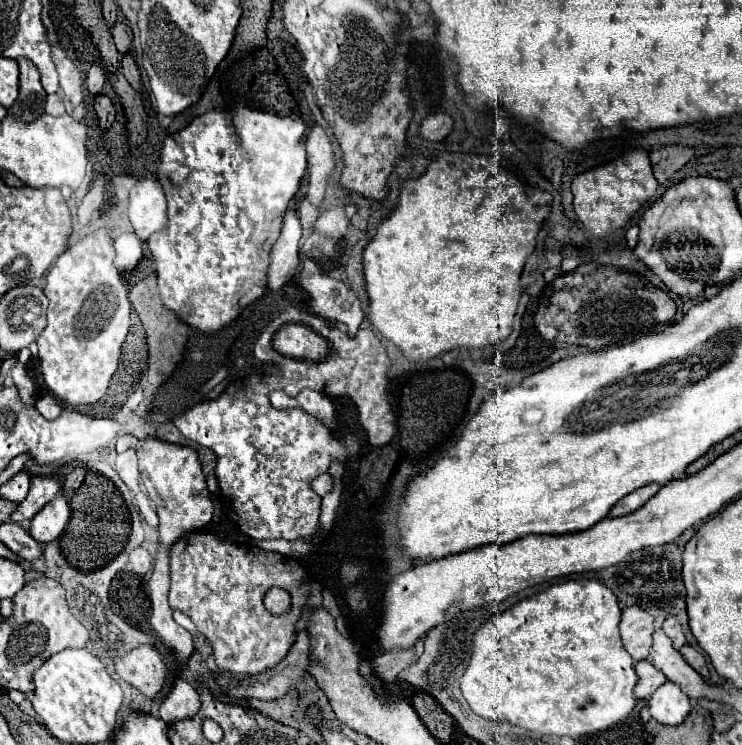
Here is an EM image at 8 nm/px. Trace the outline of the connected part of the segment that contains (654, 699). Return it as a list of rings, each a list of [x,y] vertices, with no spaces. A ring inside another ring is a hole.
[[[665,682],[649,698],[649,710],[657,722],[675,726],[685,720],[685,716],[691,710],[691,704],[689,704],[687,694],[683,694],[683,690],[677,684]]]

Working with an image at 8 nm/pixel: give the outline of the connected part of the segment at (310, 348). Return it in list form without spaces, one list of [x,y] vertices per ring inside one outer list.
[[[293,322],[281,326],[281,330],[273,336],[273,348],[285,356],[313,362],[321,362],[331,350],[327,338],[321,338],[321,334],[313,332],[305,324]]]

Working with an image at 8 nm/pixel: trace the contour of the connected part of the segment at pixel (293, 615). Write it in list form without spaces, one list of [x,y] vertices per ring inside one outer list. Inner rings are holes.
[[[193,530],[181,536],[171,548],[169,606],[189,616],[193,624],[199,628],[199,632],[211,642],[215,652],[215,662],[221,672],[257,676],[277,666],[289,654],[295,642],[295,624],[303,616],[303,610],[309,602],[309,594],[311,594],[309,588],[311,588],[311,576],[297,560],[285,558],[281,554],[263,552],[256,546],[239,546],[233,542],[223,542],[221,538],[209,532]],[[273,586],[279,586],[291,594],[293,606],[285,616],[275,616],[267,612],[263,606],[263,596]]]

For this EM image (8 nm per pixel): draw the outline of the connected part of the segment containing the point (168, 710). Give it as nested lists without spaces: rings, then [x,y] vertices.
[[[179,676],[175,680],[169,696],[163,700],[163,704],[159,708],[159,714],[167,724],[171,724],[175,720],[193,718],[197,714],[199,706],[201,706],[201,702],[199,702],[199,696],[197,696],[195,688]]]

